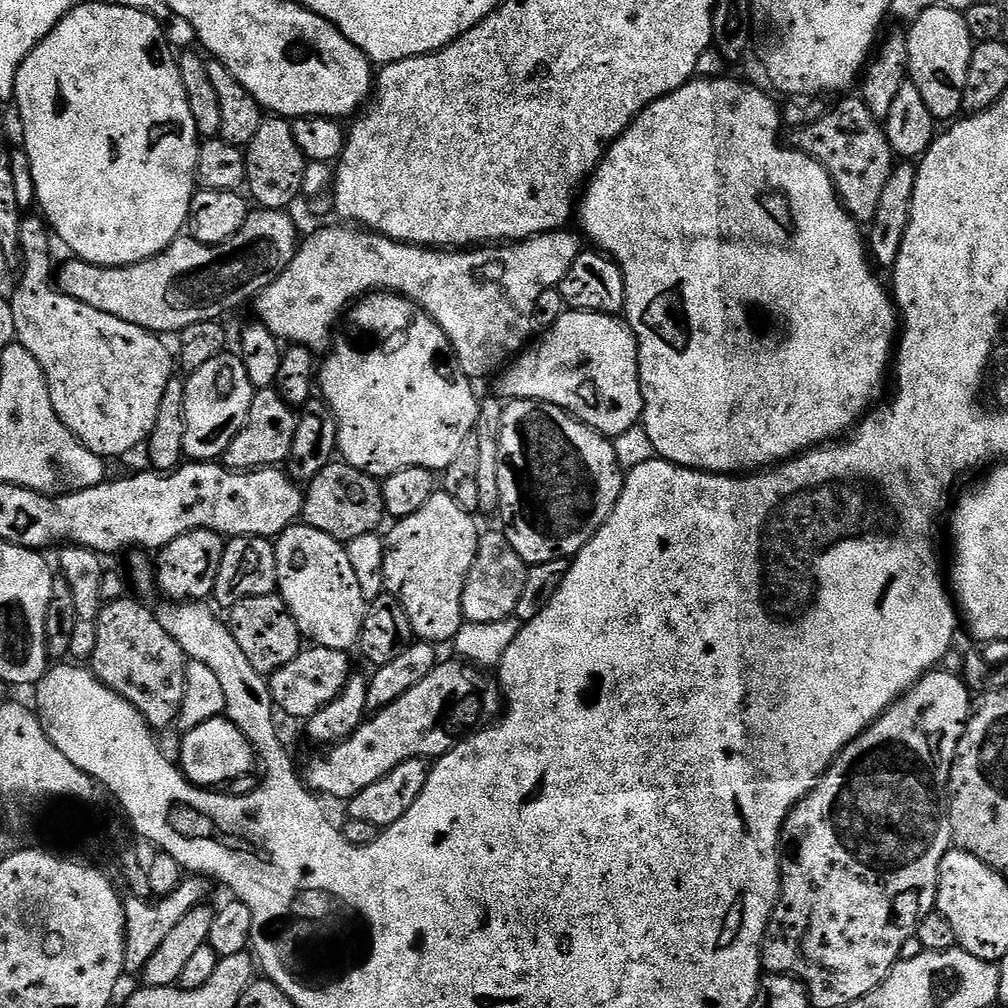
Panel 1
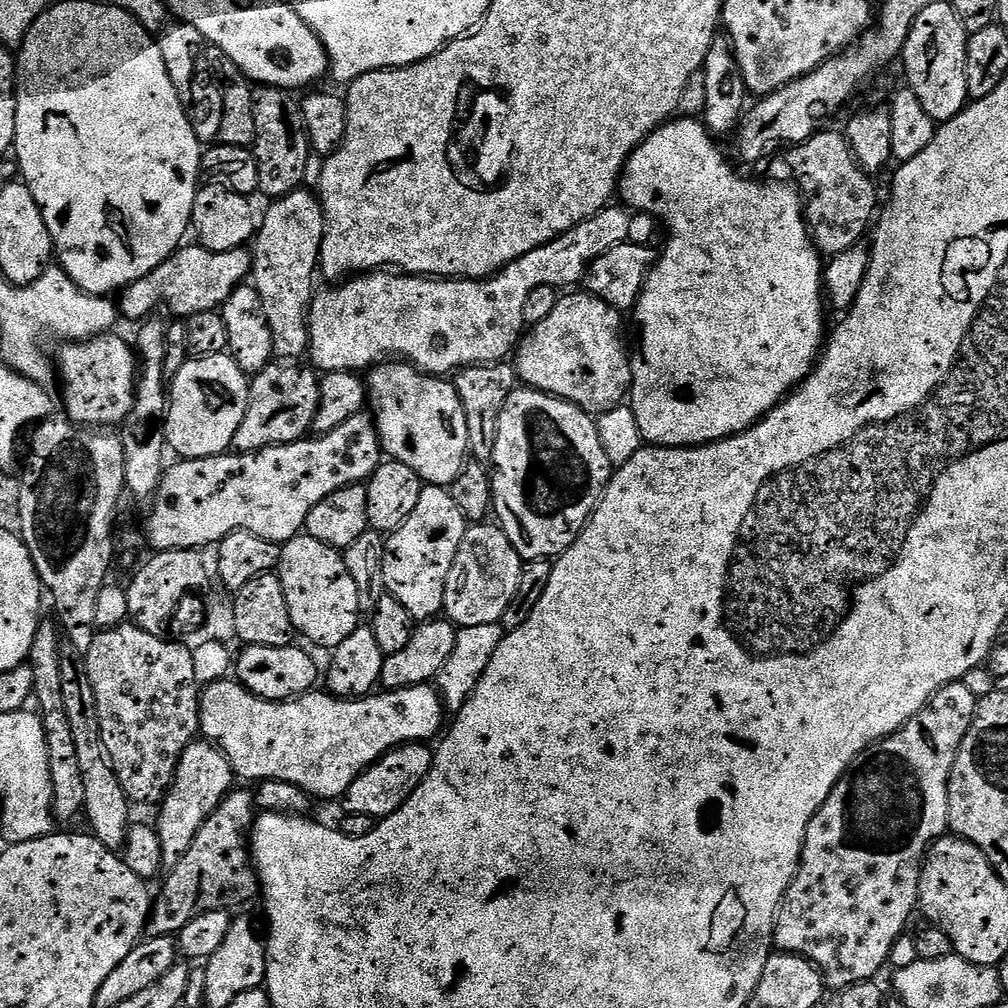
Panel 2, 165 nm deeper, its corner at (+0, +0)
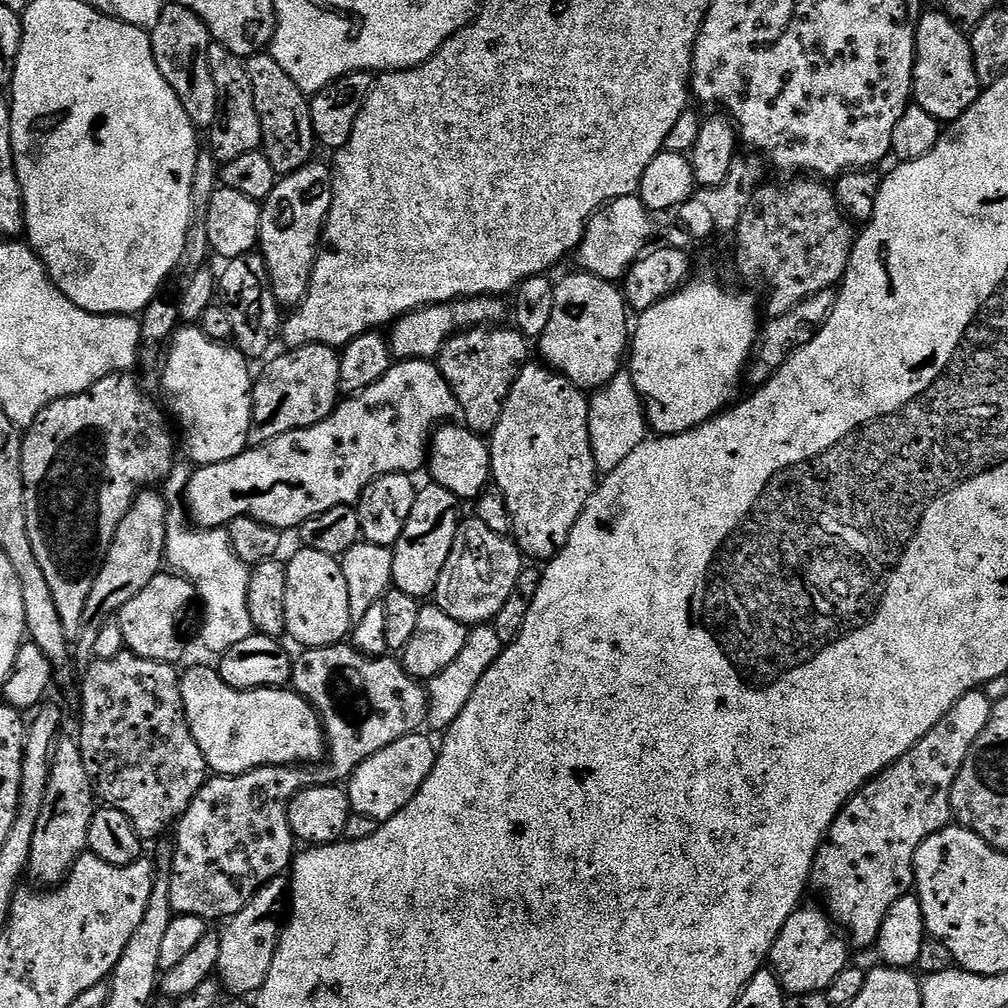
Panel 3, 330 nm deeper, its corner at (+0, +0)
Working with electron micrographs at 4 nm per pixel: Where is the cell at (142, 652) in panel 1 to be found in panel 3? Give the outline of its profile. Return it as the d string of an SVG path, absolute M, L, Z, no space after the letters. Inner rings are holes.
M123 650L109 660L93 659L91 663L92 665L84 672L84 681L81 679L78 684L78 689L80 688L80 736L78 735L78 743L82 750L82 762L86 762L86 770L90 774L92 787L95 788L97 797L107 807L122 810L122 814L126 814L126 818L130 818L130 822L134 826L134 830L140 835L141 841L148 842L155 836L162 835L167 828L169 831L175 825L180 815L190 806L194 794L198 794L198 790L202 790L202 786L210 778L208 763L202 754L202 750L198 750L198 742L194 742L194 734L190 730L182 706L181 673L175 672L177 669L171 664L138 658L134 653L127 650Z

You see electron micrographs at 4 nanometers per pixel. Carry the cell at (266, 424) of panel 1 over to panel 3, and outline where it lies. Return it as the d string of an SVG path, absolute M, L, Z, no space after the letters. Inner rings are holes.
M307 344L285 353L285 356L280 356L277 360L269 359L264 373L255 377L249 445L269 444L282 434L314 426L335 412L341 399L340 352L337 349L325 344Z

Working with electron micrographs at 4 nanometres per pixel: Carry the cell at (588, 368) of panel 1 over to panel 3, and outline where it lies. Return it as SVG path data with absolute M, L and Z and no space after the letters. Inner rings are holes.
M576 270L573 276L555 281L554 311L550 313L550 326L538 337L543 363L565 376L581 390L595 390L611 382L622 370L620 355L630 348L630 310L624 303L623 291L613 281L603 280L594 274Z

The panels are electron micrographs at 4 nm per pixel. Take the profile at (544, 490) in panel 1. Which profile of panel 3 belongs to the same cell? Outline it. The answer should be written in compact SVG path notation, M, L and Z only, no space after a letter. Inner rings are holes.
M540 362L532 363L525 363L517 372L502 418L498 418L498 426L490 434L492 480L506 498L516 547L525 557L547 562L566 546L574 522L578 522L590 494L596 489L598 473L590 446L589 397L559 372Z

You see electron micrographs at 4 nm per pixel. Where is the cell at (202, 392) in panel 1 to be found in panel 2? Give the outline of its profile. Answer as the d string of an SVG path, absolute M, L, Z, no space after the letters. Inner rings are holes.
M231 355L189 358L170 382L166 422L169 449L173 453L176 451L177 457L185 460L201 460L207 456L225 455L232 448L232 439L234 434L238 434L238 426L242 426L242 418L246 418L249 387L249 377L233 362Z

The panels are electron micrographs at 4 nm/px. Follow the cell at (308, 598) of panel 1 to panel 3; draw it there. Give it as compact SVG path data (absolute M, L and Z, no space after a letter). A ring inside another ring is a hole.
M301 547L286 564L286 632L305 649L325 648L339 644L353 631L354 622L350 618L350 590L346 590L346 574L342 574L339 559L318 550Z

